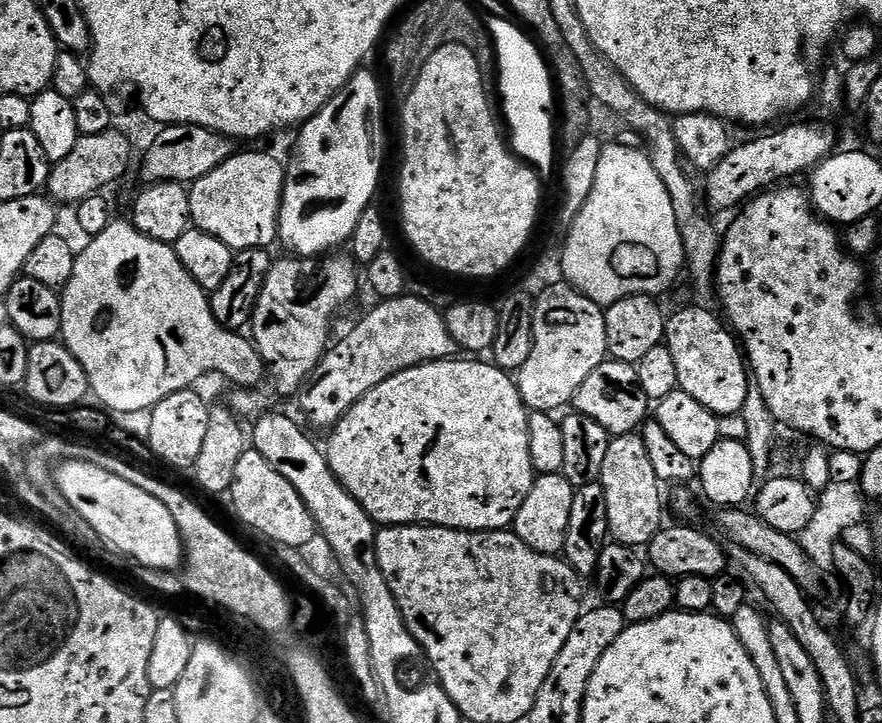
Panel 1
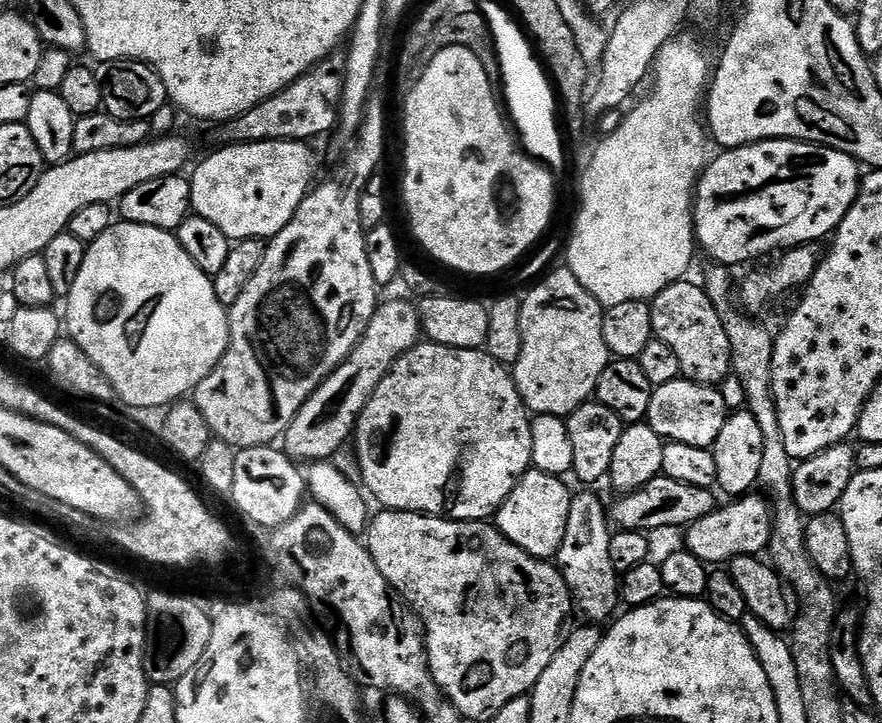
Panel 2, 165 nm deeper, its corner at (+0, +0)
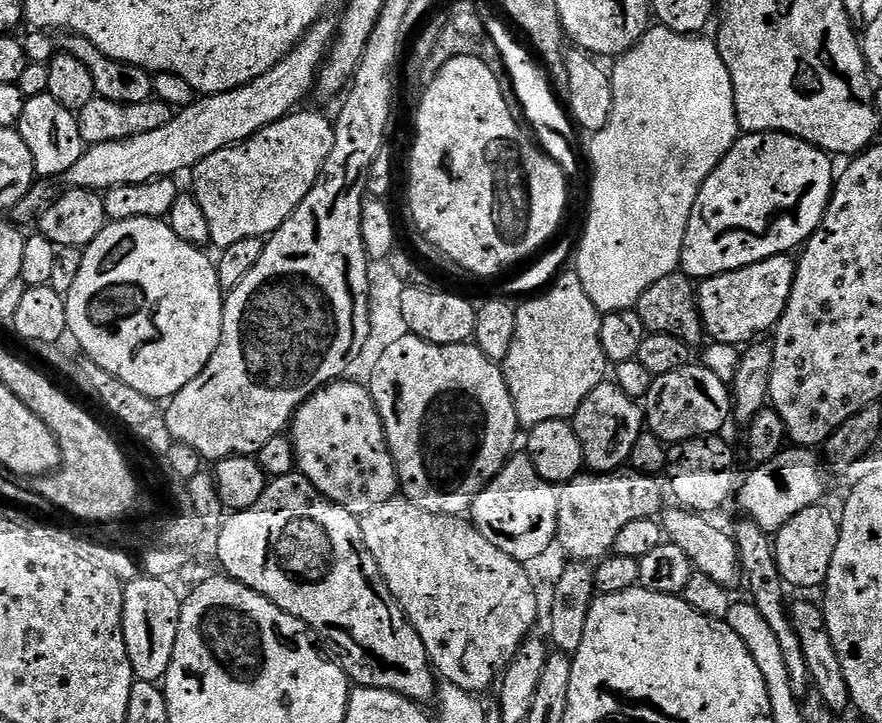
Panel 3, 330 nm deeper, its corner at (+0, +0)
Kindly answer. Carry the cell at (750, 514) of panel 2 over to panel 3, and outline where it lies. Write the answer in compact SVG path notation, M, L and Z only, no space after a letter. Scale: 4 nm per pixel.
M788 446L770 458L770 462L755 465L744 485L738 488L743 515L758 522L762 530L775 534L779 528L786 526L786 522L790 522L790 518L794 518L794 514L802 514L802 510L821 503L825 499L824 468L816 455L810 448Z

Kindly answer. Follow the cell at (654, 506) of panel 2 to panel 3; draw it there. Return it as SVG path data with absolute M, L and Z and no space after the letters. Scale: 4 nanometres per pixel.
M617 470L607 474L581 474L569 480L559 489L558 530L556 544L566 555L576 562L596 562L612 552L614 538L629 522L638 522L638 518L656 518L665 511L666 484L663 479L647 476L631 470Z

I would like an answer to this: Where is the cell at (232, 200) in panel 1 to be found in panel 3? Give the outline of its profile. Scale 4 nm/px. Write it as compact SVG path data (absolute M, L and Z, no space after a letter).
M297 110L290 116L283 116L276 124L263 128L249 140L218 150L196 165L191 173L191 191L198 206L202 206L202 214L206 214L206 222L210 222L210 238L212 244L218 246L217 249L234 246L234 242L242 242L242 238L271 236L290 218L290 214L294 214L306 194L310 194L324 168L326 158L330 158L330 150L334 146L334 124L329 117L327 120L316 112L304 111Z

